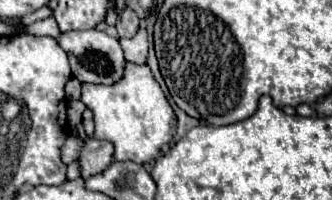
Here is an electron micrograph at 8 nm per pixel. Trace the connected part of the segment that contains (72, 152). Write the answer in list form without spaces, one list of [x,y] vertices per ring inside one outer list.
[[[69,136],[69,138],[67,138],[67,142],[65,142],[65,146],[63,146],[63,150],[61,150],[61,160],[63,160],[65,164],[69,164],[69,162],[77,160],[79,148],[81,148],[81,140],[79,140],[79,138]]]

